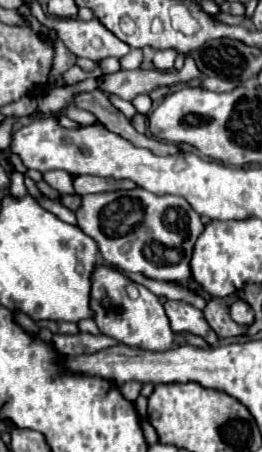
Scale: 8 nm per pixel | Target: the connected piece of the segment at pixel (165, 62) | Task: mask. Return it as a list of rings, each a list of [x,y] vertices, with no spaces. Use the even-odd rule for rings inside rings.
[[[157,50],[153,56],[153,64],[157,70],[171,70],[173,62],[177,58],[177,50]]]

